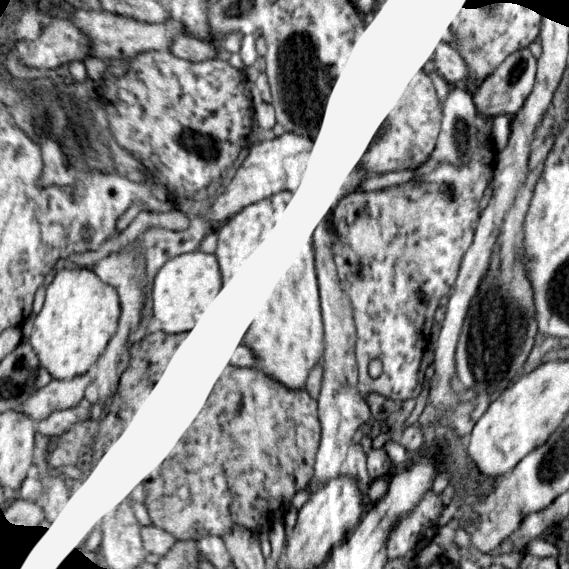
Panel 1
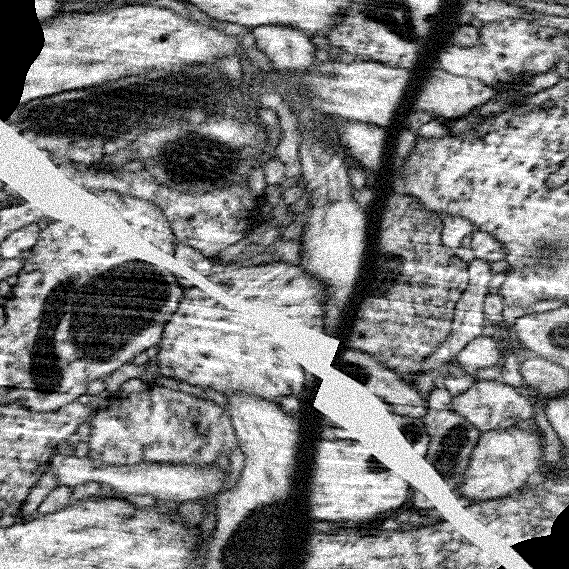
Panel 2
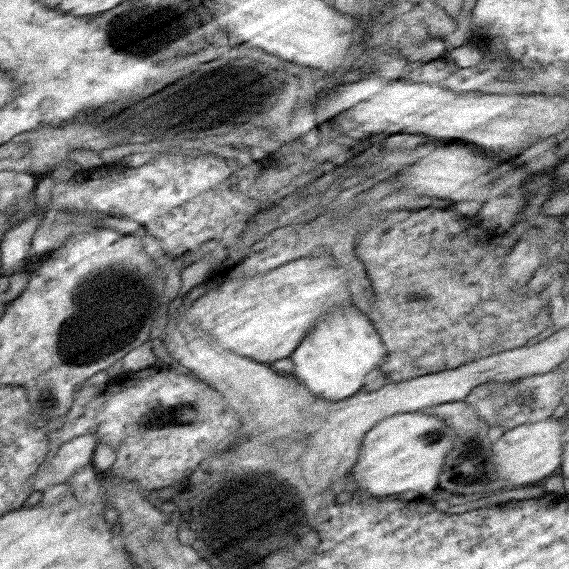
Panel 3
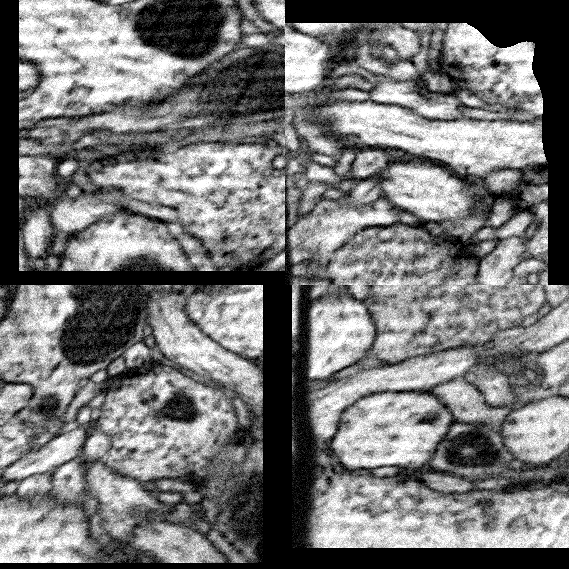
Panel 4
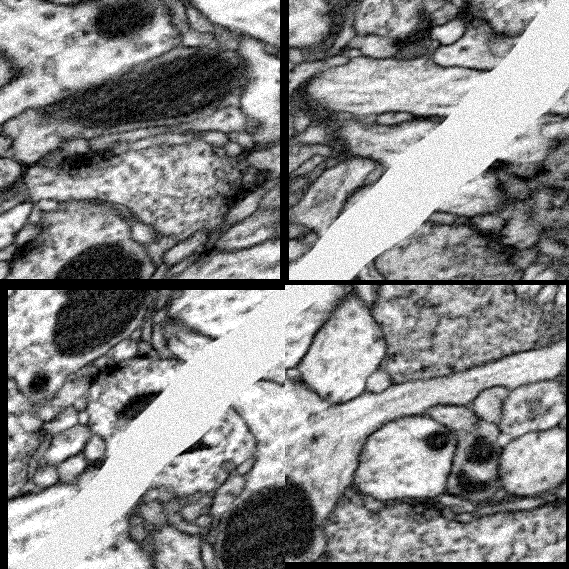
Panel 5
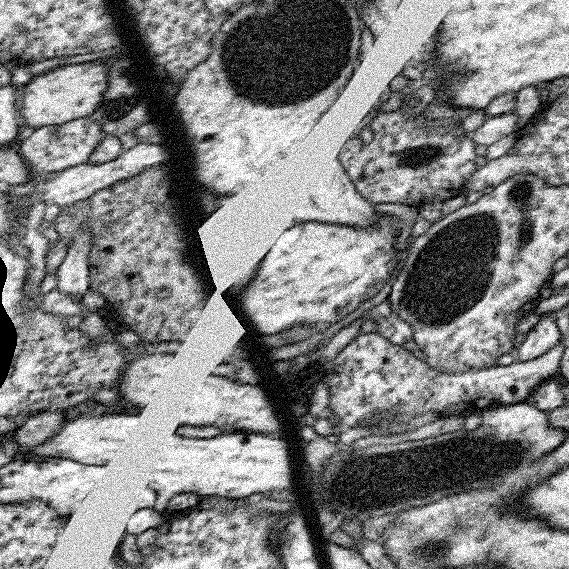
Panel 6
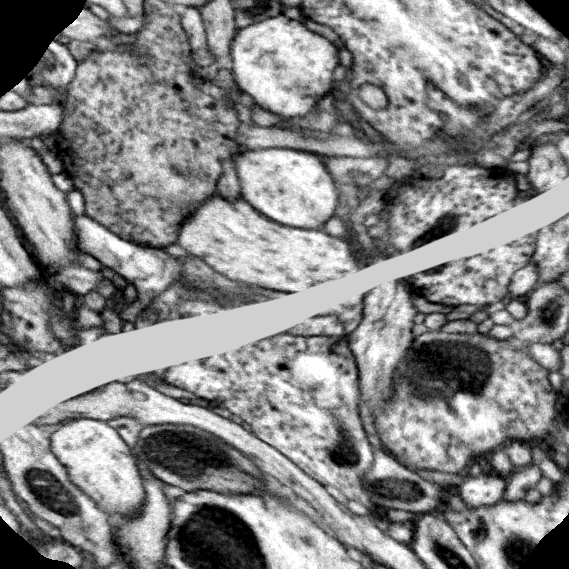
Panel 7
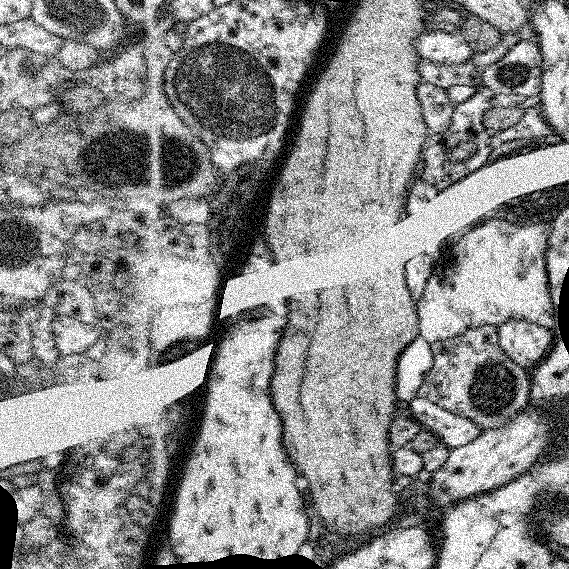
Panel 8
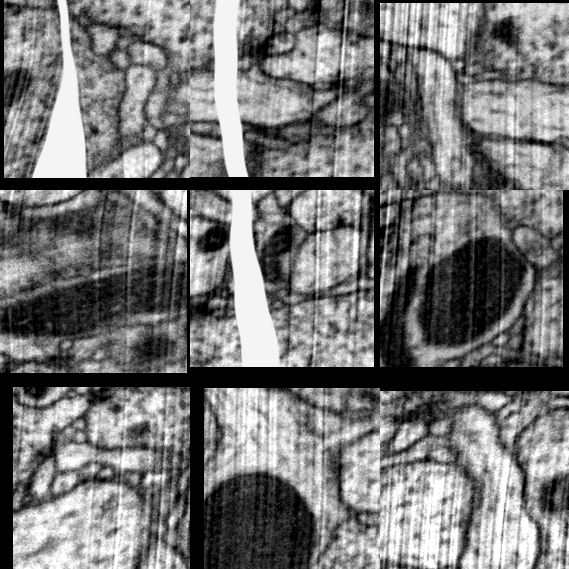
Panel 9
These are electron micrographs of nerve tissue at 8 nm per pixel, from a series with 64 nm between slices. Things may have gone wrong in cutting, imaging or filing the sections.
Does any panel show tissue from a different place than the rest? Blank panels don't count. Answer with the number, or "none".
8

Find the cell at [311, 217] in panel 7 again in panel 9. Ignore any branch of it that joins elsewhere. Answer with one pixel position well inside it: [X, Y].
[504, 542]

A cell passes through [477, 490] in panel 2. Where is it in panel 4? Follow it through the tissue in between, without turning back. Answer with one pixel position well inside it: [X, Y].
[539, 433]

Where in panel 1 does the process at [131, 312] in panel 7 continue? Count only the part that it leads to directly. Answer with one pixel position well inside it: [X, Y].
[341, 411]

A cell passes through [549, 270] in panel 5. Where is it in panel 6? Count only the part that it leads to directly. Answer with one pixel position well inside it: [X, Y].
[72, 278]

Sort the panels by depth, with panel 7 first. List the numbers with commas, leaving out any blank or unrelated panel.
7, 1, 4, 3, 5, 6, 9, 2

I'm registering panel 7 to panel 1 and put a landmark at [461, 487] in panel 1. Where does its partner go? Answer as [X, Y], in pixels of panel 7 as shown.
[60, 410]

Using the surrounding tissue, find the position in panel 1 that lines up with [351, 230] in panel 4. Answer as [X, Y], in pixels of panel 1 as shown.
[329, 421]

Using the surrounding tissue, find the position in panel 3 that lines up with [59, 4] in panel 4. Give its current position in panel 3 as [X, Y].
[27, 13]

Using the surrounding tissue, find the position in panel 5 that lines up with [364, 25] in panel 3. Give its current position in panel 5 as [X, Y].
[354, 7]

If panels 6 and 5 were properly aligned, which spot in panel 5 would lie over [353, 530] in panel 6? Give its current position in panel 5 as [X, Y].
[193, 38]

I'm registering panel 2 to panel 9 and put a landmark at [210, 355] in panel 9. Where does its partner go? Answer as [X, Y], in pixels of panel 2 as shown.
[401, 566]

